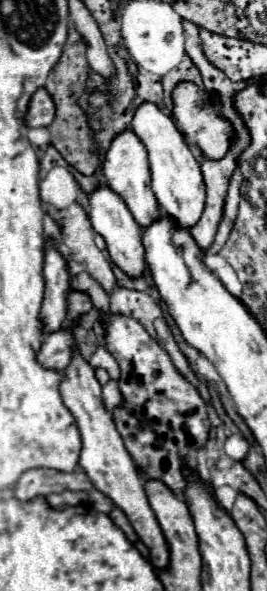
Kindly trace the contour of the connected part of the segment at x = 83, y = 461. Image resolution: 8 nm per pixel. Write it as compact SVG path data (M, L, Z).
M74 344L70 364L64 370L64 378L60 382L60 394L62 394L64 404L72 412L72 416L78 424L80 436L82 436L80 466L84 468L88 478L92 480L94 488L100 490L102 494L106 494L108 498L112 498L114 504L124 510L124 514L132 522L138 538L148 546L150 562L162 572L168 570L168 564L170 564L168 542L160 530L160 524L158 524L150 504L148 504L148 498L144 492L144 482L138 474L138 468L132 462L132 456L128 454L116 426L112 426L112 416L108 414L108 410L102 404L102 386L94 376L94 368L88 364L88 360L82 358L82 354L78 352L78 344Z

